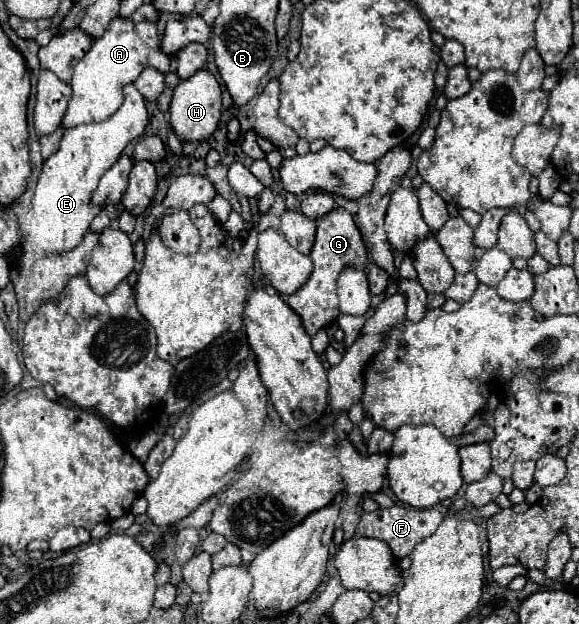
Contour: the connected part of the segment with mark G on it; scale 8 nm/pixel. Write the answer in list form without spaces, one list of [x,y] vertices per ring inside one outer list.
[[[333,208],[331,212],[327,212],[325,216],[317,220],[317,238],[311,250],[311,260],[315,264],[313,274],[297,292],[293,292],[287,298],[287,304],[301,316],[303,326],[309,332],[309,336],[315,336],[321,328],[335,322],[335,318],[339,316],[339,302],[337,302],[337,292],[335,292],[339,274],[347,266],[363,270],[367,262],[367,248],[363,244],[363,236],[353,216],[347,210]]]

